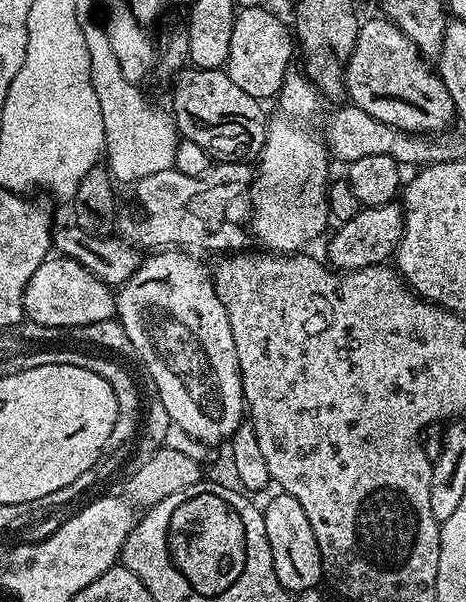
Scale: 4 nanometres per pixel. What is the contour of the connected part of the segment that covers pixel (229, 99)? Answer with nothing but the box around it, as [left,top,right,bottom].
[171,68,268,162]

